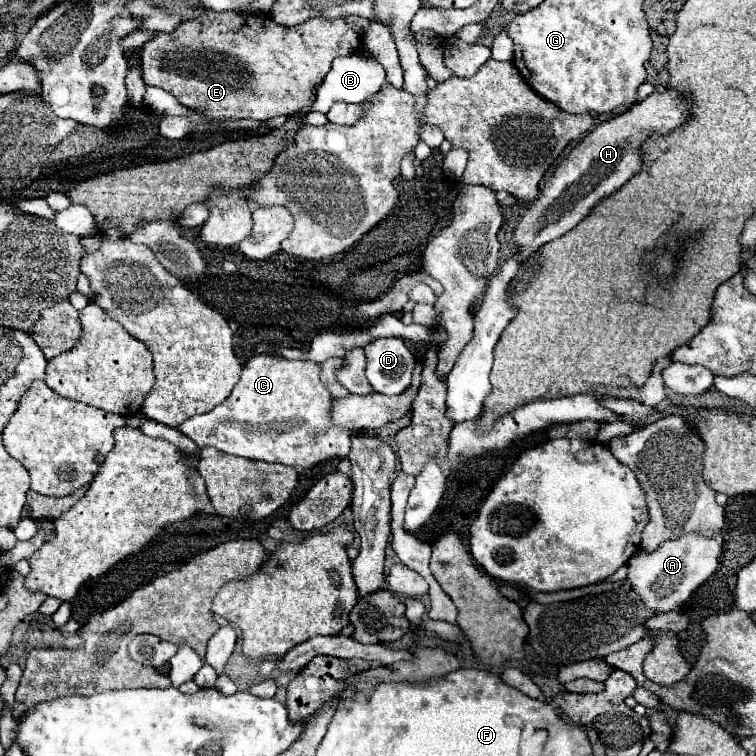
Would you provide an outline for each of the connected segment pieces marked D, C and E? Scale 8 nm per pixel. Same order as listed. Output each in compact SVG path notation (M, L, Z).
M380 338L366 348L366 378L374 392L396 396L410 386L414 356L404 338Z
M270 354L252 356L244 368L240 382L234 386L232 394L218 404L214 410L192 416L180 426L180 432L194 440L200 448L212 446L226 454L244 456L264 462L280 462L292 468L312 468L314 464L328 458L346 458L350 452L350 432L334 428L330 420L332 396L320 382L320 364L306 360L286 360Z
M206 10L202 16L198 16L198 18L194 18L194 20L182 22L174 32L156 34L152 40L148 40L148 42L142 46L142 78L144 78L144 84L146 84L146 86L158 86L158 88L162 88L162 90L174 94L184 106L194 108L194 110L200 110L202 114L206 114L206 116L212 118L212 120L222 120L222 118L268 120L268 118L274 118L274 116L292 116L292 114L296 114L296 112L308 110L308 108L312 106L312 102L316 100L314 88L320 86L320 82L322 82L324 76L328 74L332 60L334 60L336 56L342 56L342 54L352 54L352 52L356 52L356 50L360 50L360 48L362 48L362 36L360 36L358 32L354 32L352 28L348 28L342 18L338 18L338 20L314 18L314 20L306 20L304 24L286 28L286 26L276 24L268 14L242 18L240 14L234 14L234 12L212 12L212 10Z

